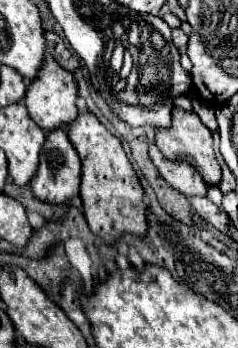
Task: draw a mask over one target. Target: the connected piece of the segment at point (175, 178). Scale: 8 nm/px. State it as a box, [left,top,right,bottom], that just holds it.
[150,144,206,198]

